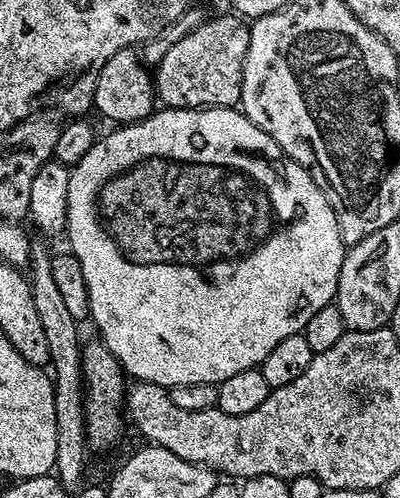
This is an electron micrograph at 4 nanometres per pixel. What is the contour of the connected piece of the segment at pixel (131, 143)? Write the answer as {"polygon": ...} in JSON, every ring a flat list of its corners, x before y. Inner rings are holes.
{"polygon":[[212,106,200,110,162,108,151,114,149,118,143,118,141,122,122,124,114,128,111,134,106,134,103,138,101,135,92,144,92,148,88,148,87,154,70,171,68,212,66,213,64,238,70,241,70,246,68,246,69,253,74,254,76,260,80,260,80,268,84,268,84,284,88,284,88,304,90,305,89,321,91,323,94,322,95,328,98,329,99,335,97,334,97,337,102,345,107,346,112,352,112,356,118,358,118,363,122,365,123,371,131,379,140,382,151,382,167,388,176,384,217,384,228,380,228,376,236,376,236,372,244,372,245,370,261,367,263,360,268,356,268,352,272,352,272,348,276,348,276,344,280,344,280,340,285,340,287,336,292,336,293,334,303,333,308,320,312,320,314,313,320,312,320,308,329,306,335,301,338,292,338,281,340,280,340,268,348,249,347,243,342,241,340,228,336,224,336,212,332,212,328,200,324,200,324,192,320,192,320,188,314,183,308,171,300,164,296,164,296,160,289,158,280,148,280,144,276,144,276,140,272,140,272,136,268,132,264,132,259,126,252,124,252,120,248,120,241,109,224,106]]}

